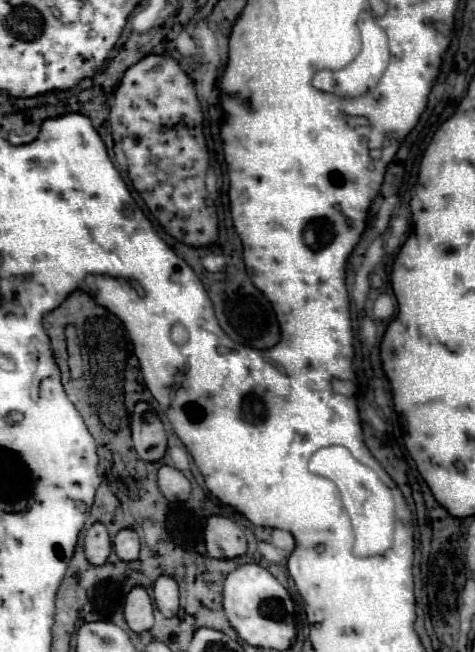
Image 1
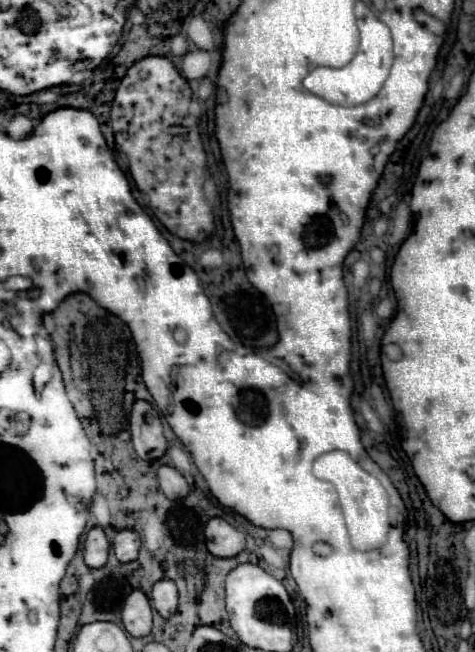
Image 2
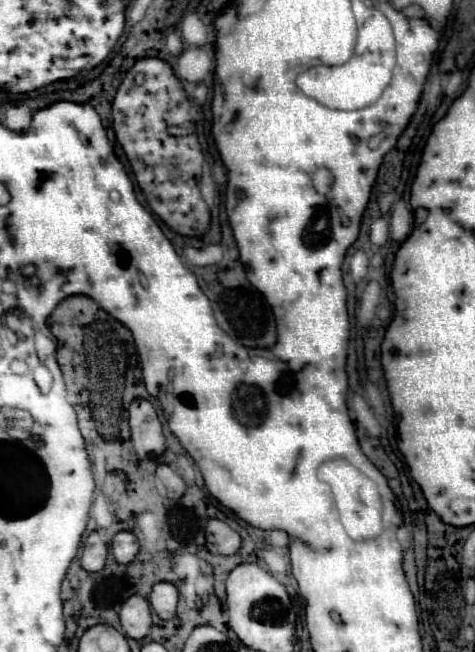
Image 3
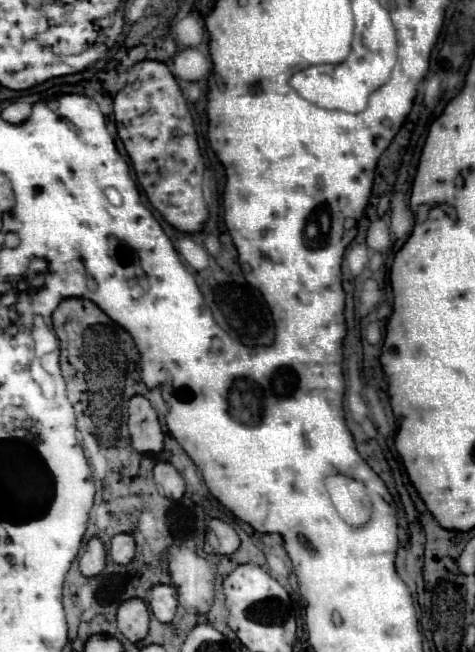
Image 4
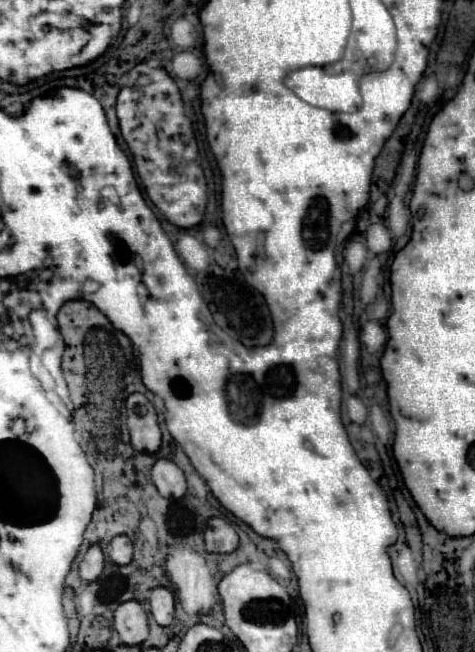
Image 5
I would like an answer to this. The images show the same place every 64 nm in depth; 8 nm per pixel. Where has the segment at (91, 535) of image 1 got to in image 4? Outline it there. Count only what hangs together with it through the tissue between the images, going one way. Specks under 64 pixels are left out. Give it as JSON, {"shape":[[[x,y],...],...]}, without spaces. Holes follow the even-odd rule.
{"shape":[[[98,536],[90,538],[86,544],[86,552],[80,558],[80,572],[84,576],[96,576],[104,570],[106,564],[106,548]]]}

